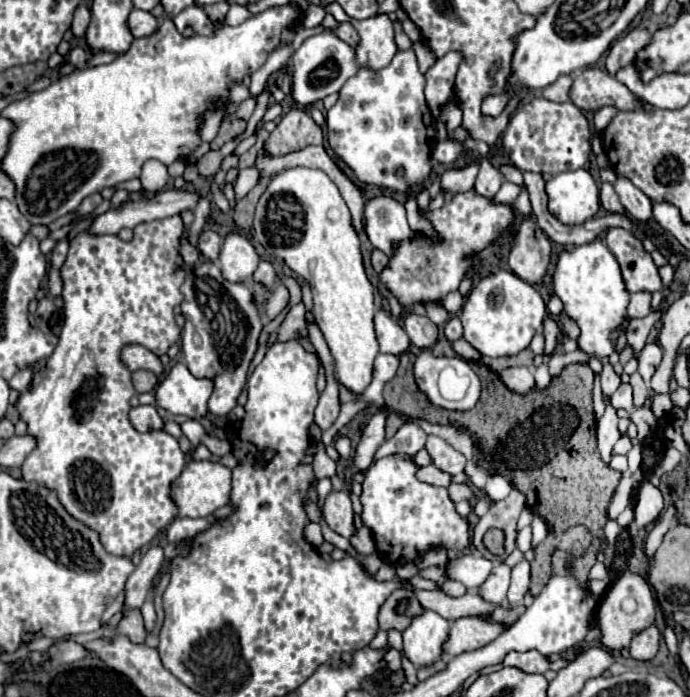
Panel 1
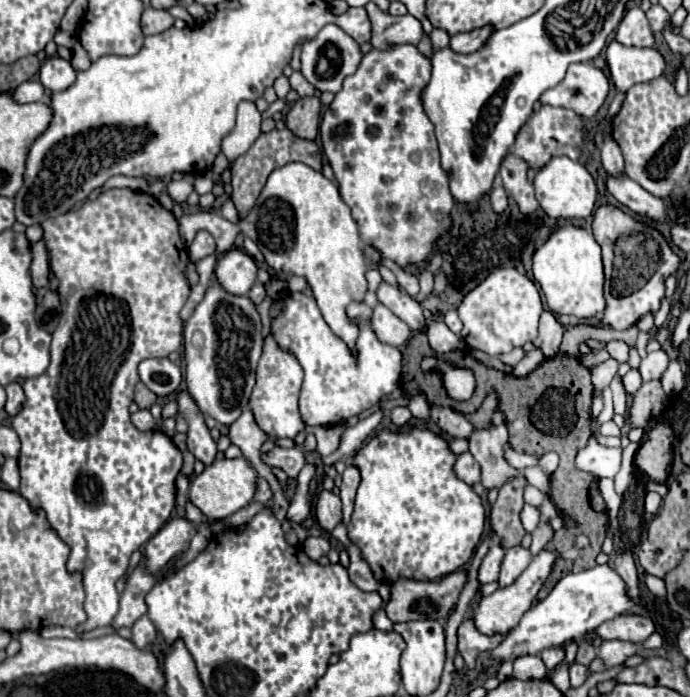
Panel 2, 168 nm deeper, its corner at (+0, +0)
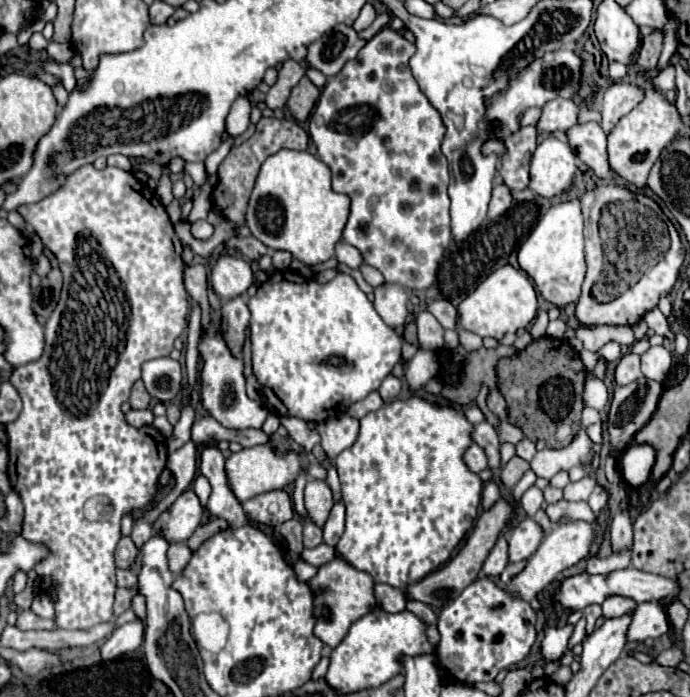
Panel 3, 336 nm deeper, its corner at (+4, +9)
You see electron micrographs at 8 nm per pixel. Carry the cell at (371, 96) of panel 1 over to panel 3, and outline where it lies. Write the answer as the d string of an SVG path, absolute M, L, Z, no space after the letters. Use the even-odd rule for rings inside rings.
M392 28L380 30L370 42L366 42L366 46L358 52L358 56L354 60L348 60L344 64L342 72L338 72L336 76L328 78L326 86L322 88L320 100L318 100L316 108L314 108L314 114L310 116L308 132L310 132L310 138L314 140L314 144L318 148L318 158L332 170L332 188L334 188L334 192L348 194L352 200L358 200L358 202L350 204L350 218L346 222L342 238L348 244L356 246L362 252L366 264L378 268L384 274L388 284L400 284L400 286L406 286L410 290L424 290L424 288L428 288L434 282L436 272L438 272L438 264L442 260L442 254L446 252L446 248L448 248L448 244L452 240L450 198L448 198L448 192L446 192L448 190L448 182L450 182L450 170L448 170L448 160L446 160L446 156L440 150L440 144L442 144L446 128L442 124L440 112L430 104L430 100L426 100L426 96L418 88L416 80L412 78L412 72L410 72L410 66L408 66L408 60L410 60L412 54L414 54L414 44L412 42L402 38Z

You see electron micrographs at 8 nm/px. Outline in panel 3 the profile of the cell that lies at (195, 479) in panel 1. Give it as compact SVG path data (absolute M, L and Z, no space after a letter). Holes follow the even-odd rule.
M252 446L252 448L242 448L240 452L230 454L226 458L226 478L230 480L230 490L234 496L238 496L240 502L250 500L262 492L284 488L286 484L294 482L298 472L300 472L300 456L296 452L288 452L284 456L276 454L270 446Z

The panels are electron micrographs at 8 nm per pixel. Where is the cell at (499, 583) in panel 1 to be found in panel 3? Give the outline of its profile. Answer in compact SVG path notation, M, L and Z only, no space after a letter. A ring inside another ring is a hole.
M524 518L508 536L508 562L516 564L530 558L540 546L542 538L542 528L532 518Z

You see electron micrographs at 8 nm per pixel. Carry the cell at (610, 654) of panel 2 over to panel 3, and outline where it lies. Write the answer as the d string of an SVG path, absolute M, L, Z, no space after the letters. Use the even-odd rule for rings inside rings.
M644 602L638 604L626 640L628 642L644 642L646 638L658 638L670 630L668 616L662 604L658 602Z

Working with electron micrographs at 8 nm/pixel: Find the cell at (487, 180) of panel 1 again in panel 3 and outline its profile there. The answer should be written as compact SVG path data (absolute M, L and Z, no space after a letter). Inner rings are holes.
M498 182L494 186L494 190L492 190L492 200L490 200L490 206L488 206L488 216L490 218L502 216L510 208L510 204L512 204L512 194L510 194L508 186Z

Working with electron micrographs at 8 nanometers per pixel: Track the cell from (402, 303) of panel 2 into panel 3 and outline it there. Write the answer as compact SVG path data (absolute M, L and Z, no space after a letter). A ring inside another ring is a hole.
M364 264L364 266L360 266L360 270L362 270L362 276L364 276L364 280L372 286L372 288L378 288L378 286L382 286L382 284L386 284L386 280L384 280L384 276L376 270L376 268L370 268L368 264Z

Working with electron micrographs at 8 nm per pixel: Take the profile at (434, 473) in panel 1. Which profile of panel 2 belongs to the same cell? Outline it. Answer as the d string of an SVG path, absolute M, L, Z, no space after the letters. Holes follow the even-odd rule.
M466 451L466 453L462 453L462 455L458 457L458 461L456 461L456 465L454 465L454 471L456 471L456 475L458 475L462 481L466 481L468 485L474 485L474 483L480 481L480 465L478 465L478 461L472 457L470 451Z

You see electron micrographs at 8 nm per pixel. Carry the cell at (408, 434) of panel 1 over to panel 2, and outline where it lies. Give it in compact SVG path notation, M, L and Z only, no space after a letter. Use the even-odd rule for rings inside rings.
M394 407L394 409L392 409L392 421L394 421L398 427L408 425L410 419L412 419L412 415L410 415L408 407Z

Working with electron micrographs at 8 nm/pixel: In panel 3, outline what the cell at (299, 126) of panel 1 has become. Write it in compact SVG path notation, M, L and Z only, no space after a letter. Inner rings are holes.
M304 76L292 88L288 104L286 104L290 114L292 114L292 118L298 120L298 122L306 122L310 112L312 112L312 108L314 108L314 104L316 104L316 100L318 100L318 96L320 96L320 90Z

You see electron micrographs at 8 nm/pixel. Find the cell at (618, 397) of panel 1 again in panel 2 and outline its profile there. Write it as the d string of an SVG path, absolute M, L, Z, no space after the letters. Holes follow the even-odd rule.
M630 369L624 377L624 387L626 387L626 393L636 393L638 391L638 387L642 385L642 377L640 377L640 371L638 369Z

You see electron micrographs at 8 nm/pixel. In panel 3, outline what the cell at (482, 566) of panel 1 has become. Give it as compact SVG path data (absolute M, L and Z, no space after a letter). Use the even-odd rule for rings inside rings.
M500 536L496 546L490 550L484 566L482 566L482 572L490 578L498 578L500 572L506 568L508 564L508 544L506 544L506 538Z

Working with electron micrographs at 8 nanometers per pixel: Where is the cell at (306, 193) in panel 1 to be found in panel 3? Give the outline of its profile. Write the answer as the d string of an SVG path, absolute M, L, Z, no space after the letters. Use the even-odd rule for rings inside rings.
M280 150L260 168L246 212L246 224L252 236L268 248L286 250L292 258L316 266L336 254L348 210L350 198L330 188L330 168L326 168L322 160L310 152Z

